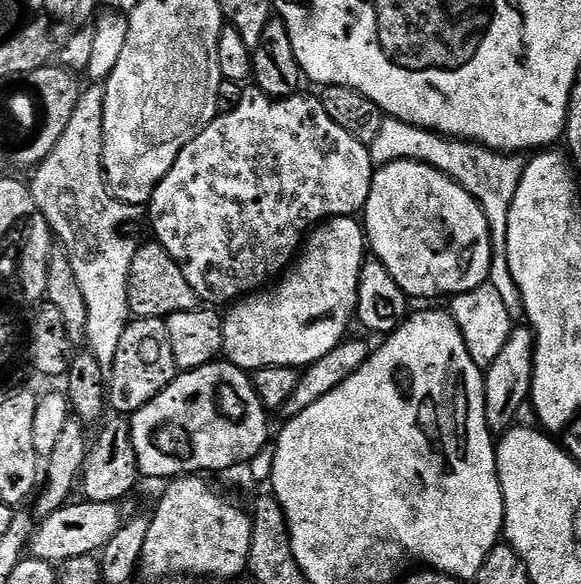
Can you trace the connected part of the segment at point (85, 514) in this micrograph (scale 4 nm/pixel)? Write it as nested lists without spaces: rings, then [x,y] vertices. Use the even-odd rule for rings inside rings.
[[[77,500],[78,503],[69,503],[62,506],[58,511],[54,511],[49,517],[43,518],[35,526],[35,530],[31,536],[30,553],[39,561],[50,561],[59,563],[66,559],[75,559],[78,555],[96,555],[100,550],[106,547],[106,543],[110,543],[110,539],[114,539],[114,535],[119,531],[122,524],[122,516],[120,517],[119,504],[111,505],[110,503],[94,503],[93,501]]]

